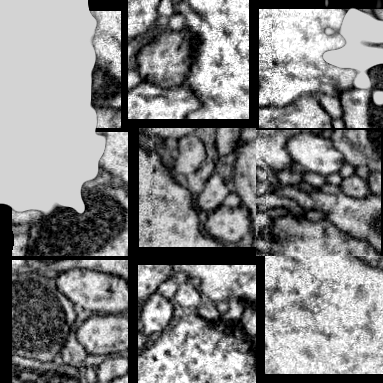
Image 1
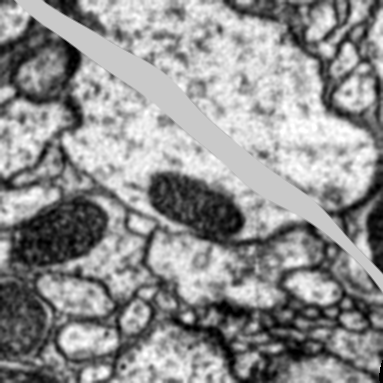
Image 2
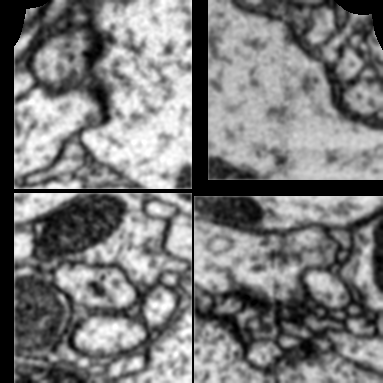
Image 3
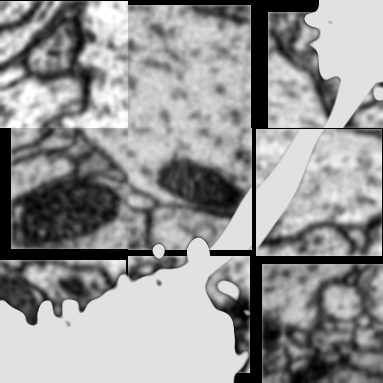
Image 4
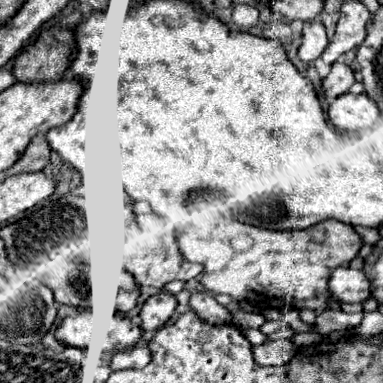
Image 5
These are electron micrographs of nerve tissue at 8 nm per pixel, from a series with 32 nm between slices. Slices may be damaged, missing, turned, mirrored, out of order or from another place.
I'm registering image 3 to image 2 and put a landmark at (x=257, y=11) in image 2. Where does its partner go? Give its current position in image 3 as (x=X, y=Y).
(x=262, y=9)

